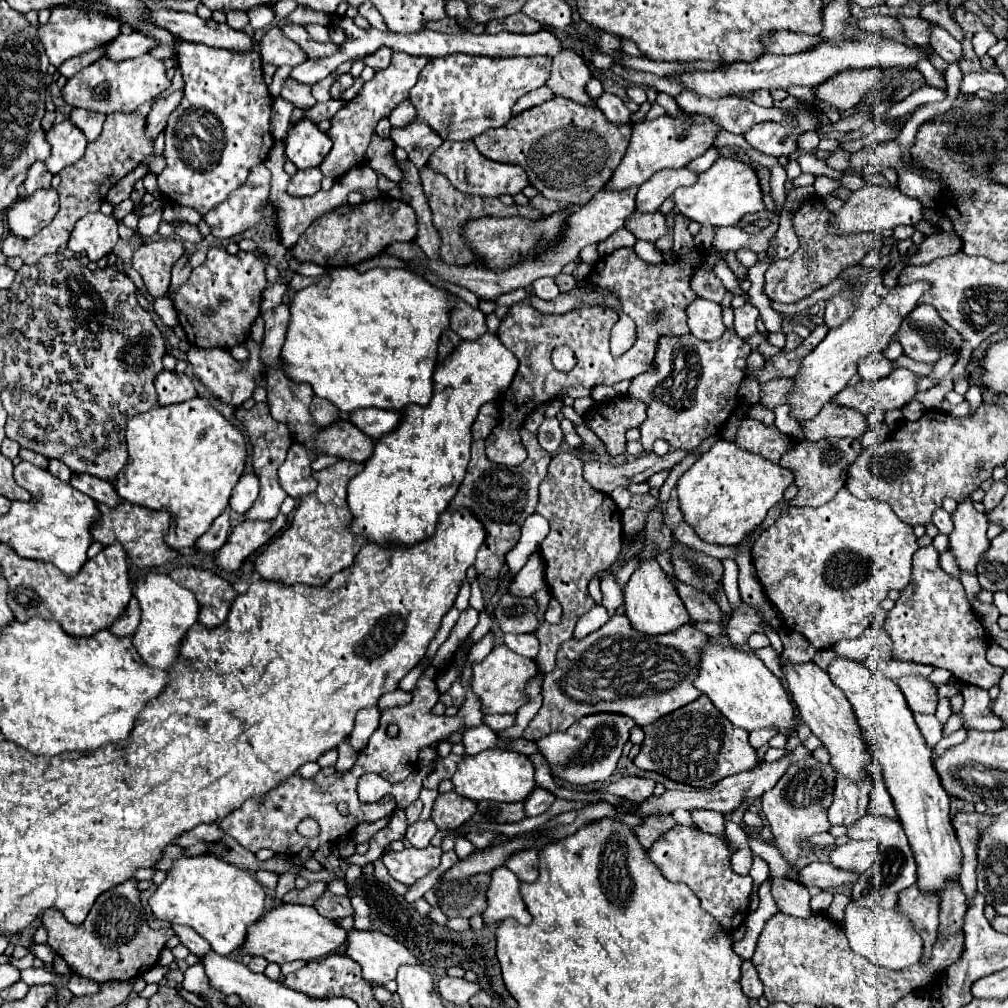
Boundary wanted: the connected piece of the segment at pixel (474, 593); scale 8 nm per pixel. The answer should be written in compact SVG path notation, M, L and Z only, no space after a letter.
M477 576L471 584L471 596L469 600L469 606L476 609L478 612L481 612L485 608L480 584L481 580L479 576Z

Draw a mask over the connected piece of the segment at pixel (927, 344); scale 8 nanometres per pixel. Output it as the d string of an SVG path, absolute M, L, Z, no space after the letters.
M920 304L912 310L912 316L904 320L898 332L898 342L904 348L904 354L922 364L936 364L944 356L960 356L962 350L962 336L932 308L930 304Z

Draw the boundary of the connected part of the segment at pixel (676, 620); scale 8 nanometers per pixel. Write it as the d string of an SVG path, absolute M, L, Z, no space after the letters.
M656 560L642 562L636 568L636 572L630 576L628 584L624 586L624 608L626 608L628 620L632 622L632 628L636 628L638 632L644 632L648 636L674 632L676 628L690 622L684 602L680 600L674 584L666 578L666 574L662 572L662 568Z

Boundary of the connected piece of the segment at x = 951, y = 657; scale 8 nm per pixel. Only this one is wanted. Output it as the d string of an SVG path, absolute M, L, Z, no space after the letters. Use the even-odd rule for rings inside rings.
M934 546L916 550L912 562L912 580L900 592L896 606L888 612L884 628L894 642L892 658L948 668L964 684L972 684L984 690L990 690L994 684L998 684L1000 676L1004 674L1002 668L992 666L986 660L986 630L968 604L962 582L950 578L940 568L938 552ZM958 640L964 642L958 644Z

